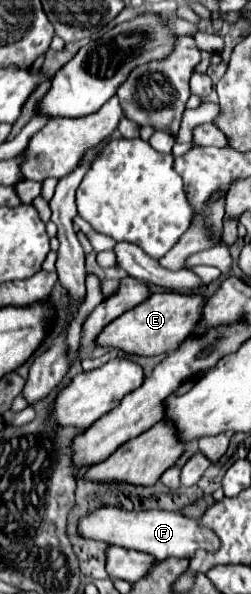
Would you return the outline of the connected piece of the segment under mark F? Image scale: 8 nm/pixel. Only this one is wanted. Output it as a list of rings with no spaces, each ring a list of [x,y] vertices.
[[[100,508],[80,520],[80,534],[92,540],[102,540],[108,544],[148,552],[158,560],[166,560],[170,556],[176,558],[192,558],[196,550],[216,552],[220,548],[220,540],[216,532],[208,526],[200,526],[198,520],[184,516],[182,512],[164,512],[164,510],[148,510],[148,512],[126,512],[120,508]]]

